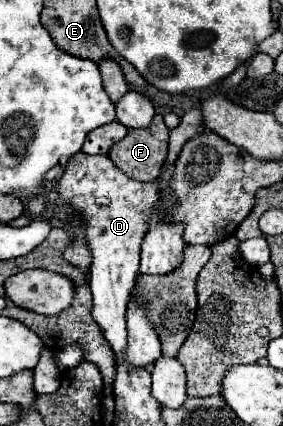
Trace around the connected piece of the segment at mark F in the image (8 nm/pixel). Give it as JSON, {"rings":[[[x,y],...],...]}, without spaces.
{"rings":[[[154,116],[148,128],[128,130],[128,134],[110,148],[112,162],[132,180],[152,182],[162,170],[168,154],[168,128],[162,116]]]}

